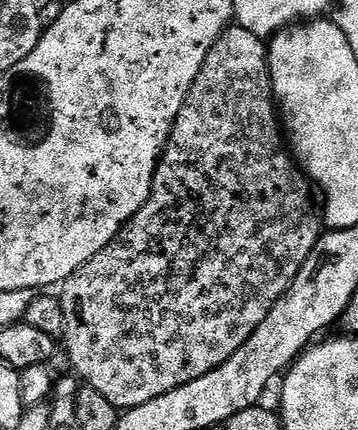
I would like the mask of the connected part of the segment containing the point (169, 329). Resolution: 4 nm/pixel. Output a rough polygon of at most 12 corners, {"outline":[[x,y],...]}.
{"outline":[[230,24],[147,203],[60,286],[128,411],[224,365],[323,232]]}

